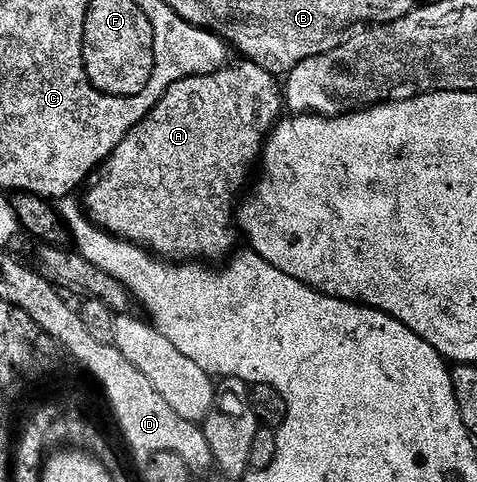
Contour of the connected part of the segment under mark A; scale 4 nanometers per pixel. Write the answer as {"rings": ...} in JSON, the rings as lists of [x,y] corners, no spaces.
{"rings":[[[246,60],[239,63],[222,66],[211,74],[192,76],[173,84],[161,96],[159,103],[117,144],[117,148],[111,153],[107,161],[99,167],[97,173],[90,179],[87,190],[87,202],[85,201],[85,213],[100,230],[106,230],[108,234],[115,235],[125,242],[134,242],[136,246],[151,251],[152,255],[163,260],[174,260],[182,264],[192,260],[206,260],[215,264],[226,259],[236,249],[235,234],[237,238],[237,199],[240,197],[239,189],[247,182],[251,174],[251,165],[260,161],[263,153],[263,144],[268,134],[274,129],[285,110],[285,98],[281,93],[281,82],[274,74],[270,74],[265,68]]]}

